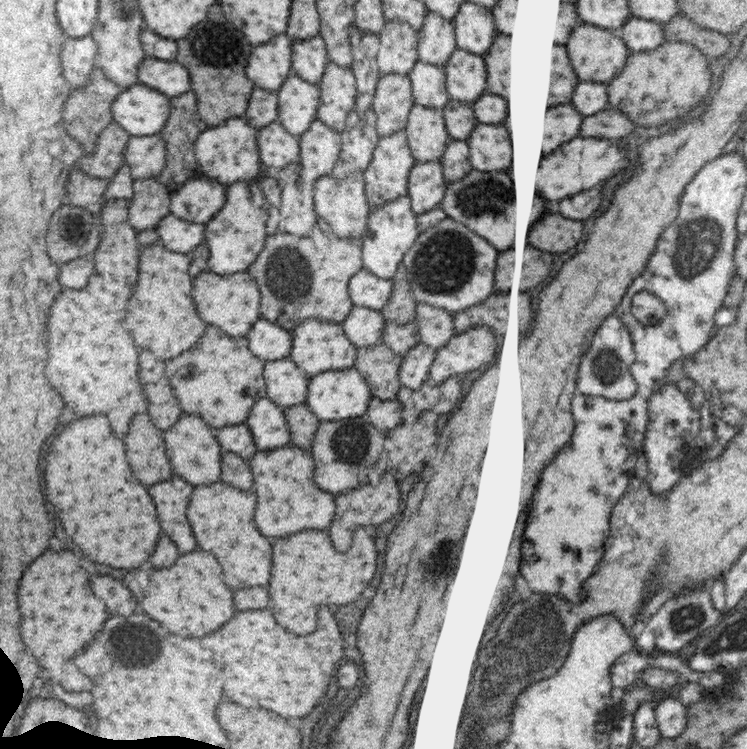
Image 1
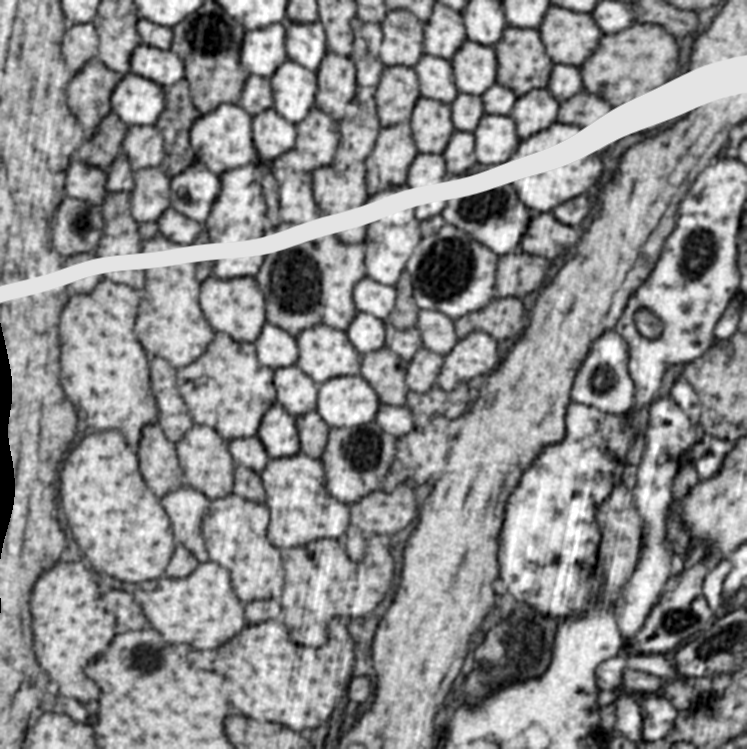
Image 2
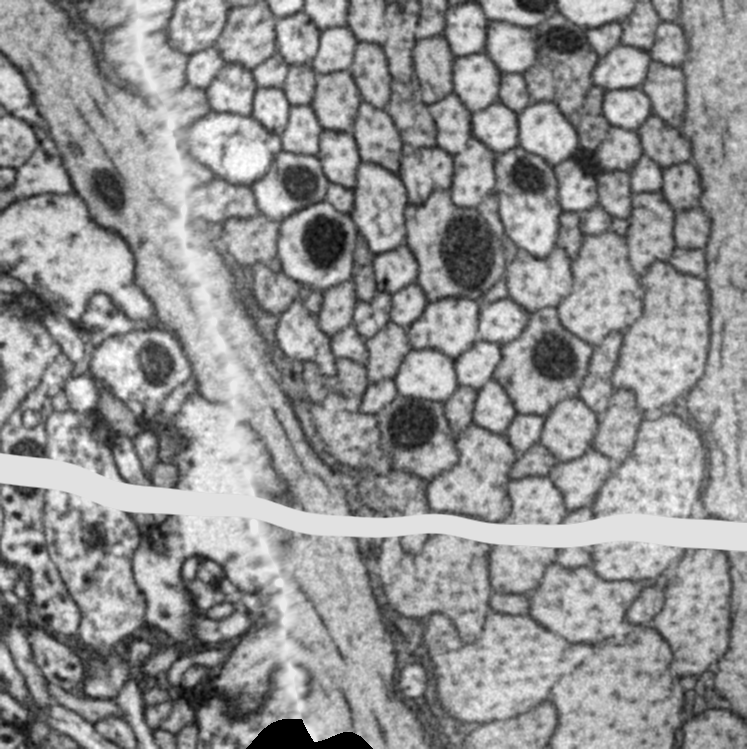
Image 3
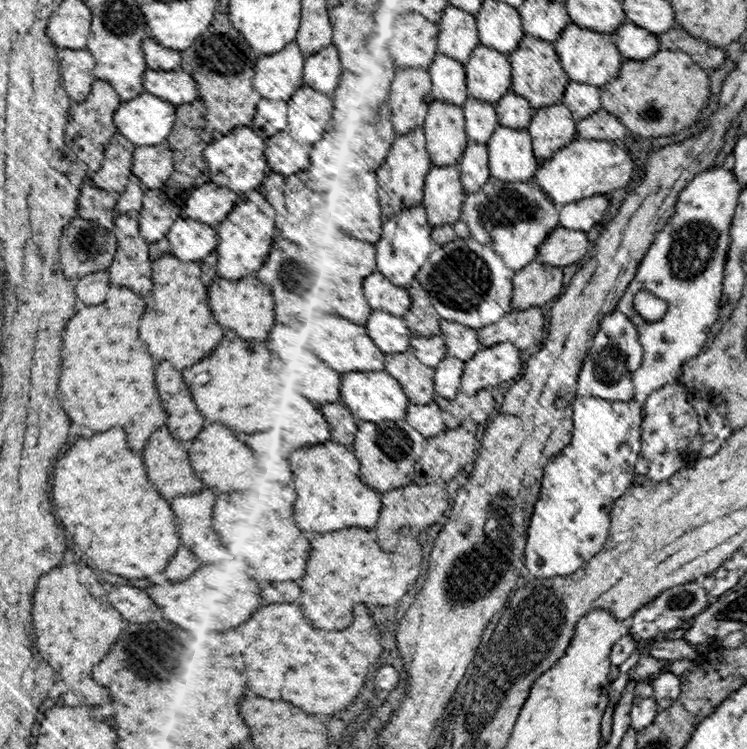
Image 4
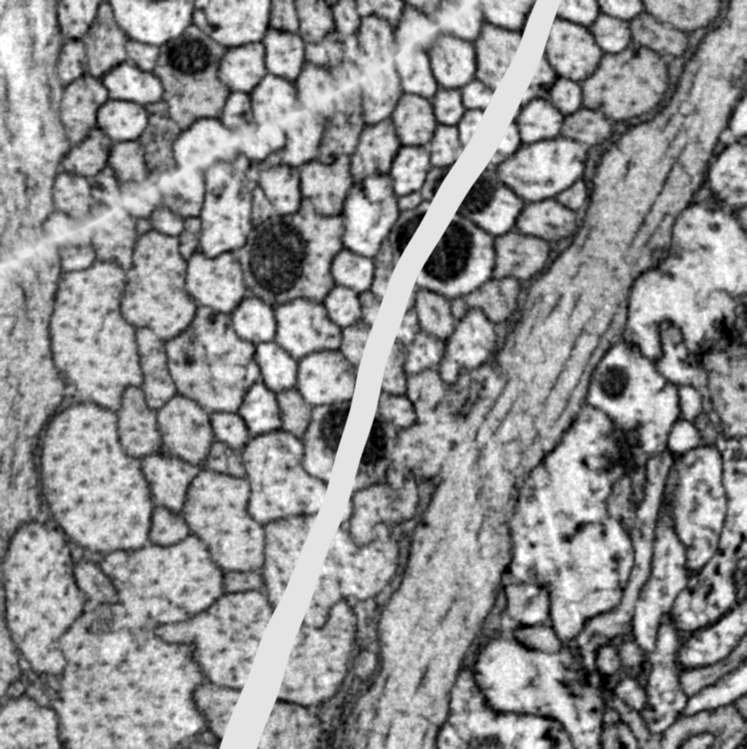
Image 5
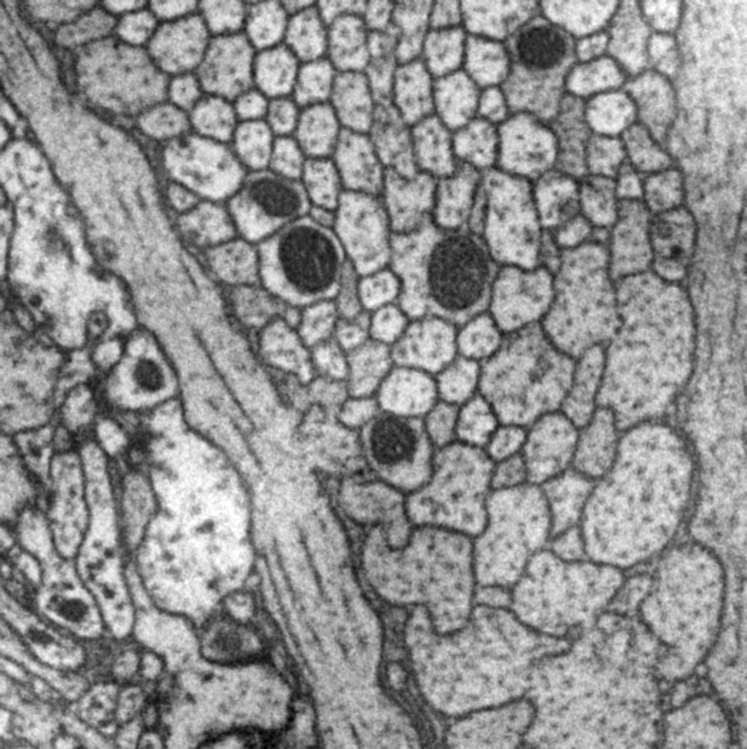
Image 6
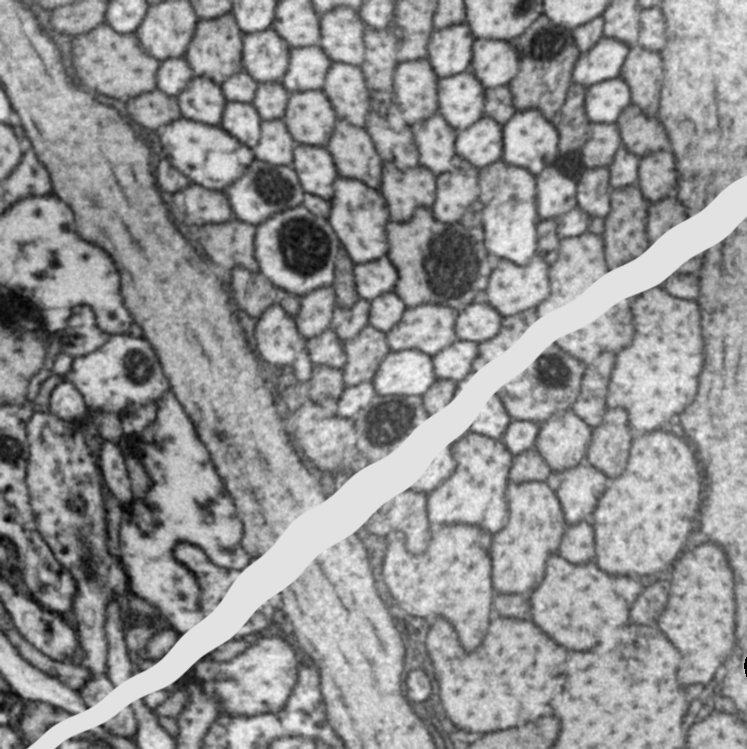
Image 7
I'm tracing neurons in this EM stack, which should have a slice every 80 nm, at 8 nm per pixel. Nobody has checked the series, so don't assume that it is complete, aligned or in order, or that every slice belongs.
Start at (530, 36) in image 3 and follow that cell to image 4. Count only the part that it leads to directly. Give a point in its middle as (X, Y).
(278, 76)

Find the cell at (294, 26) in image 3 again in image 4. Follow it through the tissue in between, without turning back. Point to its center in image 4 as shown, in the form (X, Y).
(489, 75)

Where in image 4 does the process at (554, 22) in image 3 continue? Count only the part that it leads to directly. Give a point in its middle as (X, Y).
(223, 63)

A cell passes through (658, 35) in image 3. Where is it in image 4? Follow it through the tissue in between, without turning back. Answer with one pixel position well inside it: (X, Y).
(76, 65)

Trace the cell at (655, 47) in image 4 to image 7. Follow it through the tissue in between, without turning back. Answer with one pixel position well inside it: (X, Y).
(124, 15)

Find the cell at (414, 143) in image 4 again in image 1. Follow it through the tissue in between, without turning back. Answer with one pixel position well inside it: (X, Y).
(387, 179)

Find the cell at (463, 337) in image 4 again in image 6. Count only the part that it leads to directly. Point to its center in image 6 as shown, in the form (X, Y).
(316, 321)

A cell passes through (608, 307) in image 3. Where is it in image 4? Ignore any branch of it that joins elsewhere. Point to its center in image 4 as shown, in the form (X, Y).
(178, 323)

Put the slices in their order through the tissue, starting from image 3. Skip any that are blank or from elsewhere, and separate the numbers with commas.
3, 7, 5, 6, 2, 1, 4

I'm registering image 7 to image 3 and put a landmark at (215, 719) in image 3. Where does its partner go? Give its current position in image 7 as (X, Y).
(228, 704)

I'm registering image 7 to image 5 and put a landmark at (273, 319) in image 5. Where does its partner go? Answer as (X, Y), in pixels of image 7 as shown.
(452, 322)

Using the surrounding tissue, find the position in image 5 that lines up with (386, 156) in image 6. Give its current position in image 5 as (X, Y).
(352, 148)

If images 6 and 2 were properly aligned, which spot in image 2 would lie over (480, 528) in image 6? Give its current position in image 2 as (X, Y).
(269, 539)

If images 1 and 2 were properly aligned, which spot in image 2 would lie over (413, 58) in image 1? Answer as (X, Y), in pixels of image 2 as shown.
(425, 53)

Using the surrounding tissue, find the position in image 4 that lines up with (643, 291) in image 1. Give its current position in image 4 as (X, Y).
(643, 292)

